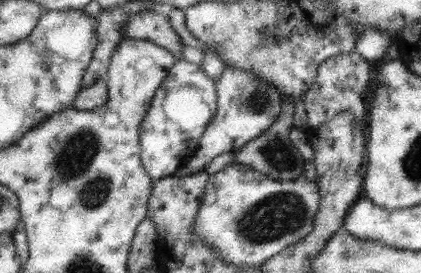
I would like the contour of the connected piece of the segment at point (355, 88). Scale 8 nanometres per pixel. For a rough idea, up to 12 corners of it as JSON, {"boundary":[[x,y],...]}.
{"boundary":[[358,52],[325,59],[302,97],[308,127],[347,111],[365,126],[374,64]]}

